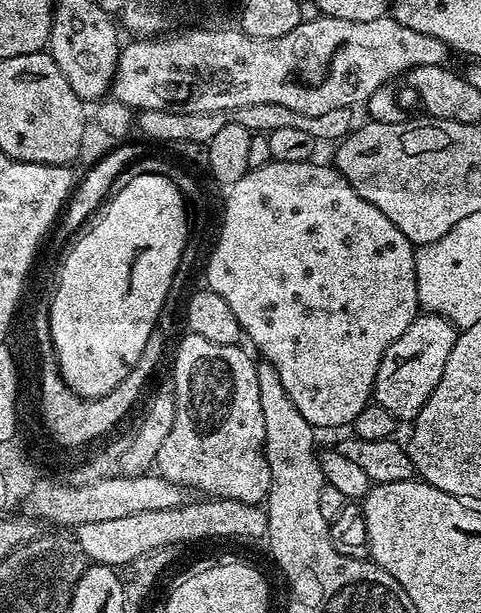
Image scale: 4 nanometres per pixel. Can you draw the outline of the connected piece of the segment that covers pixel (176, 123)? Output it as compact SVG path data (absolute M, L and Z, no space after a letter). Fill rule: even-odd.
M254 104L237 110L219 110L218 112L202 112L201 114L183 114L182 112L166 112L165 110L141 110L138 114L138 130L156 142L208 141L226 124L242 124L242 128L253 132L267 132L274 128L298 128L301 132L310 132L317 140L336 138L343 140L352 133L354 121L353 111L349 108L334 108L330 112L322 112L322 116L306 116L302 112L294 112L294 108L286 108L283 104Z

